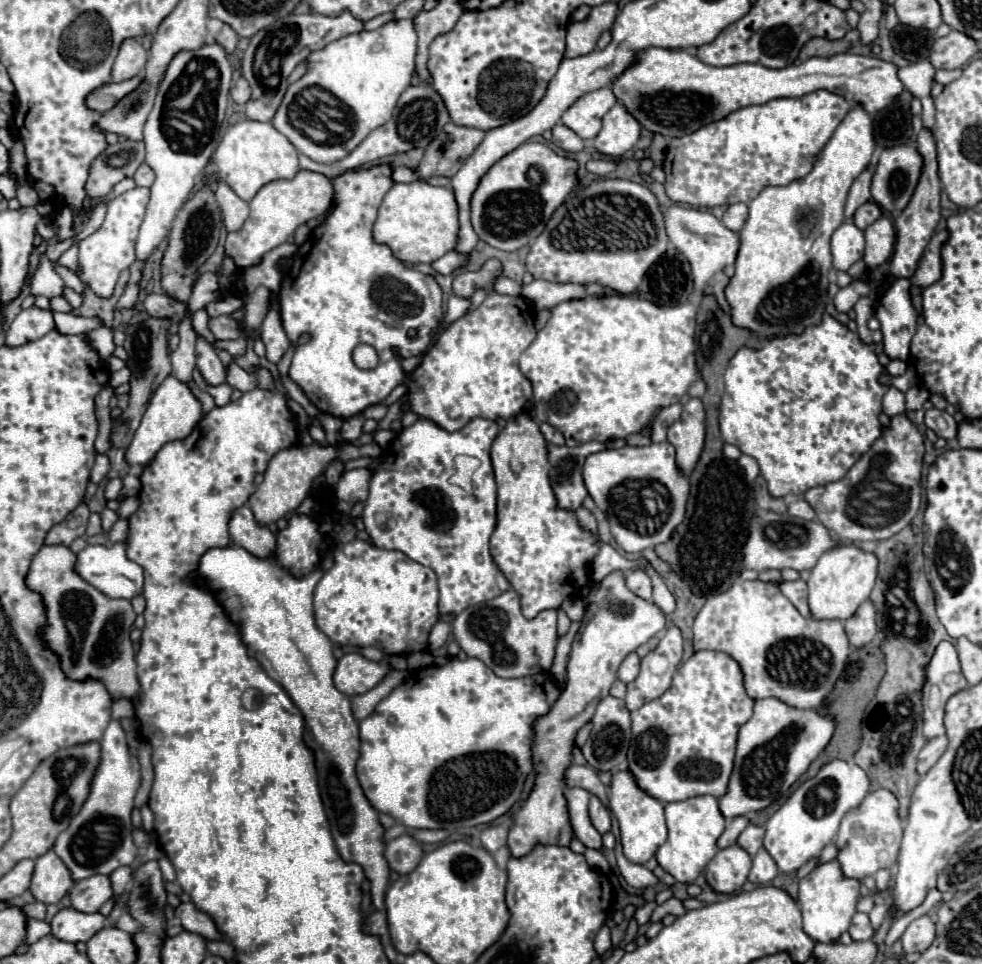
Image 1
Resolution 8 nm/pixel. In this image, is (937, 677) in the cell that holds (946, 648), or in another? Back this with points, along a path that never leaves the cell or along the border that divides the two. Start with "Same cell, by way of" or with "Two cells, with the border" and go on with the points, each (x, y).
Same cell, by way of (941, 663)

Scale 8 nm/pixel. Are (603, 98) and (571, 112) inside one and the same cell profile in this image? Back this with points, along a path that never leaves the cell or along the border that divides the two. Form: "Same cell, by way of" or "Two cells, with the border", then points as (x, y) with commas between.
Same cell, by way of (588, 109)

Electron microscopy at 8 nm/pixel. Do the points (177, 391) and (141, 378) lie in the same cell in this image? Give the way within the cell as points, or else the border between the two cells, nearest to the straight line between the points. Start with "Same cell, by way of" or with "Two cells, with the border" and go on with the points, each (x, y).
Two cells, with the border (126, 450), (132, 442), (136, 429), (140, 426), (142, 415), (148, 408), (156, 389), (164, 382), (166, 377), (172, 374)

